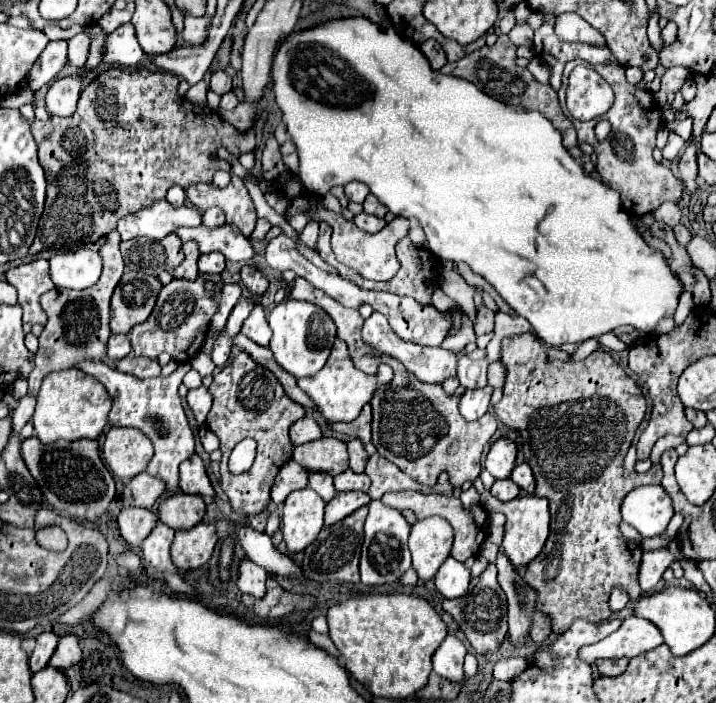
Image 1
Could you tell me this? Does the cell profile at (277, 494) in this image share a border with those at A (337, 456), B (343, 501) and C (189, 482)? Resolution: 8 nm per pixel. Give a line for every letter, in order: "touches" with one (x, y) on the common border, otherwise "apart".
A: touches (300, 464)
B: apart
C: apart

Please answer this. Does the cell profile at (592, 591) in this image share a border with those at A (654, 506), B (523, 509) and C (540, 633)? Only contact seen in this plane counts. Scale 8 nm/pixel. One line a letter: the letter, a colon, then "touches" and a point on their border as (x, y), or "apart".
A: touches (629, 492)
B: touches (550, 526)
C: touches (546, 618)

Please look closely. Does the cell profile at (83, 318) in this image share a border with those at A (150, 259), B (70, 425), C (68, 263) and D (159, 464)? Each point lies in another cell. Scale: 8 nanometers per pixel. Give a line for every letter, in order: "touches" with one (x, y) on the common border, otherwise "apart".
A: touches (121, 255)
B: touches (41, 384)
C: touches (90, 285)
D: touches (87, 359)

